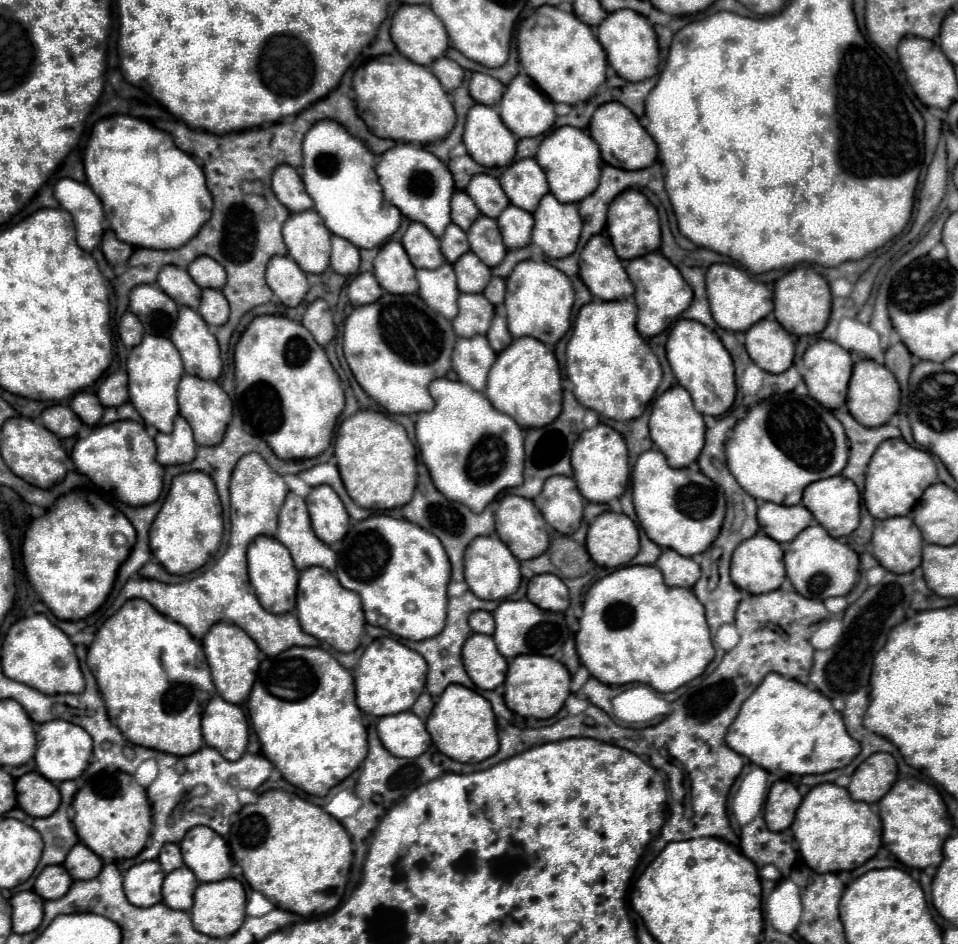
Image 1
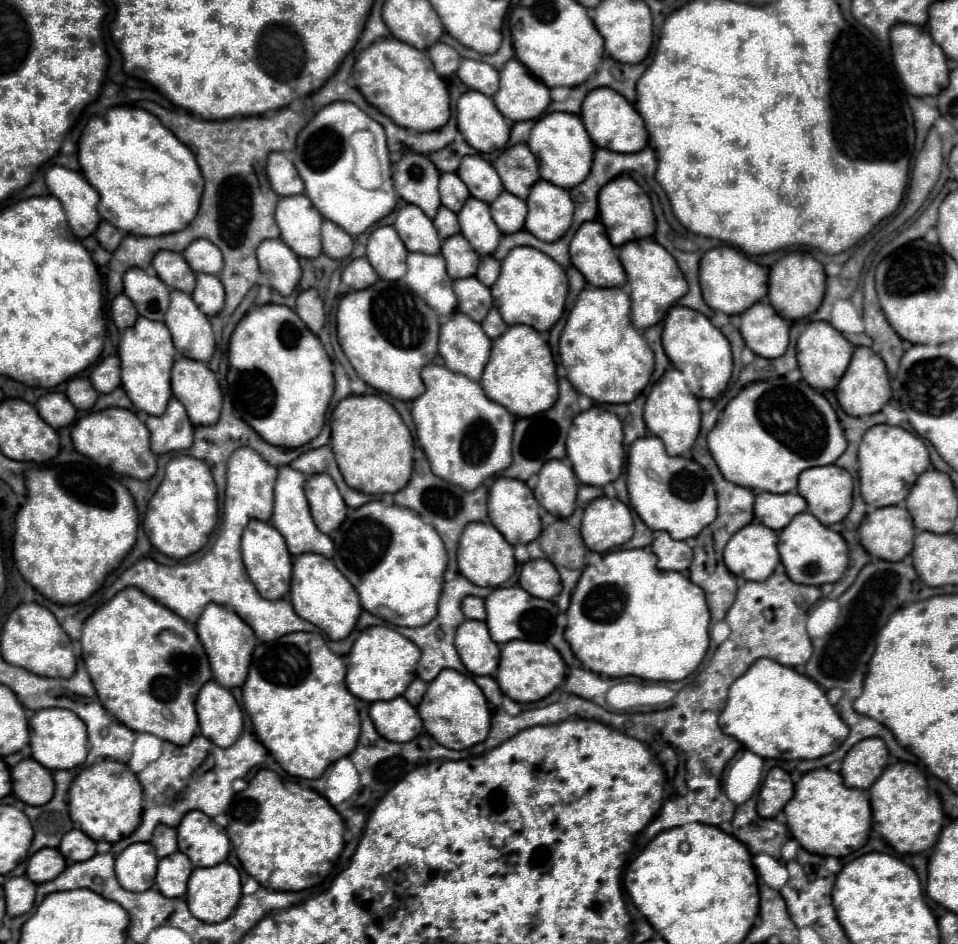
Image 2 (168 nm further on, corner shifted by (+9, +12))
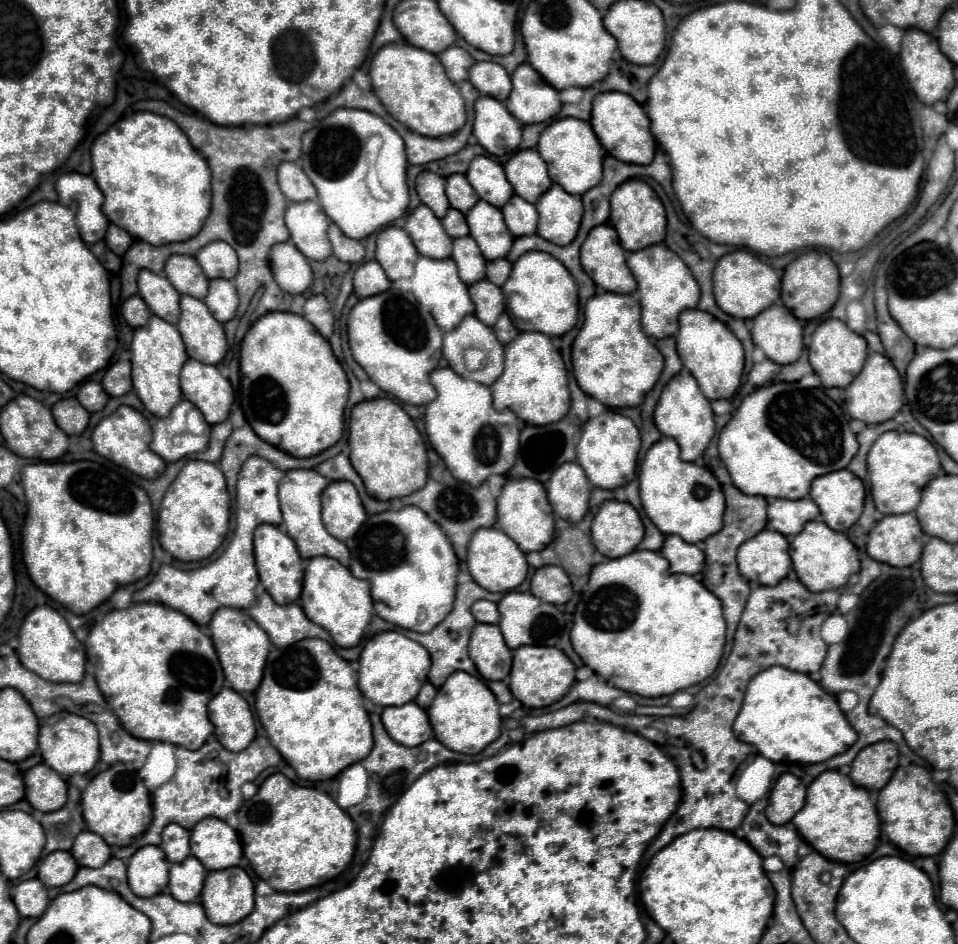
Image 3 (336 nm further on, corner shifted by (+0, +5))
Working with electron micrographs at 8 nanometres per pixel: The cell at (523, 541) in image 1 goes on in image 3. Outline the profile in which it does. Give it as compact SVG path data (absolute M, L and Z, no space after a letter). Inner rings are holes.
M514 479L506 481L497 499L497 527L512 537L524 553L542 551L554 537L554 511L548 503L546 489L536 479Z

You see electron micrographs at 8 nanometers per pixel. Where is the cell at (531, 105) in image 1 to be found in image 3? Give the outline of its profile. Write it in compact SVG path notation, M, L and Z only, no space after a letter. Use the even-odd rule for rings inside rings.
M522 63L512 73L512 93L506 99L506 107L518 121L528 125L552 119L560 111L562 101L558 91L544 83L530 63Z

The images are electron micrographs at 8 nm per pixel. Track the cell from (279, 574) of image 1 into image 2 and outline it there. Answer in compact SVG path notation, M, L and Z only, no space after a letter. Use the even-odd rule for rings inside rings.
M251 520L241 538L241 554L245 570L263 598L279 600L287 596L291 584L291 554L287 550L283 536L271 524L261 520Z

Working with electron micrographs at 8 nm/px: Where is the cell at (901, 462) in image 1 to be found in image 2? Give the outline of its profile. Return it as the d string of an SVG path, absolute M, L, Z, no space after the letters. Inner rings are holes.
M877 424L869 428L859 444L859 486L861 496L871 508L895 506L905 500L913 482L931 466L923 440L899 426Z

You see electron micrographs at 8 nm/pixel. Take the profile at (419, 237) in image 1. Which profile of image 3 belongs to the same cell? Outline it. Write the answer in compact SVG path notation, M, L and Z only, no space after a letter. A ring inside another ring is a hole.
M420 205L407 217L404 229L412 237L414 247L420 255L430 259L446 259L452 253L452 237L444 231L440 219L430 207Z

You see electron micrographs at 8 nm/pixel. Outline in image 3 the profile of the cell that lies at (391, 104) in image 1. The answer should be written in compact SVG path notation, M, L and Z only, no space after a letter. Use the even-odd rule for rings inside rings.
M388 43L372 59L372 89L386 111L408 129L426 137L444 137L456 133L466 123L464 99L458 87L448 79L438 55L412 47L410 43Z

